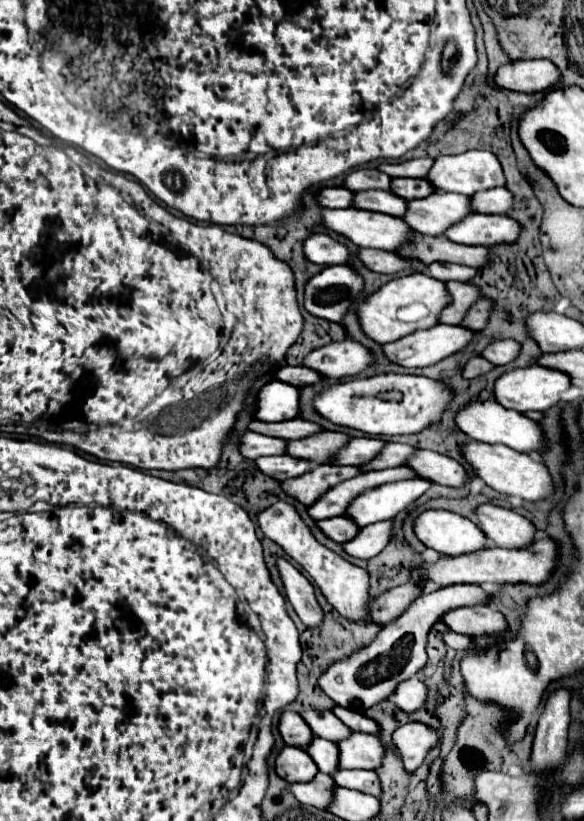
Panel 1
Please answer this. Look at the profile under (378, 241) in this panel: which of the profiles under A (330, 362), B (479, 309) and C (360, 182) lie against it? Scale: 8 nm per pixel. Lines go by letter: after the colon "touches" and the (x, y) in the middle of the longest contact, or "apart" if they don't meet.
A: apart
B: apart
C: apart

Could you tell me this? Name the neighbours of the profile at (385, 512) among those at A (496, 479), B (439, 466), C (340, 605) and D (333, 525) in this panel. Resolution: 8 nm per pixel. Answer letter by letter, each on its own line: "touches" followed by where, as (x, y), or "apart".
A: apart
B: touches (424, 479)
C: apart
D: touches (351, 521)

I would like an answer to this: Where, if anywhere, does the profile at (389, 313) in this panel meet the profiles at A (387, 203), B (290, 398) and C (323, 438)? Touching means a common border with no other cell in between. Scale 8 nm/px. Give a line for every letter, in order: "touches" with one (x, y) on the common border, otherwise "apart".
A: apart
B: apart
C: apart

